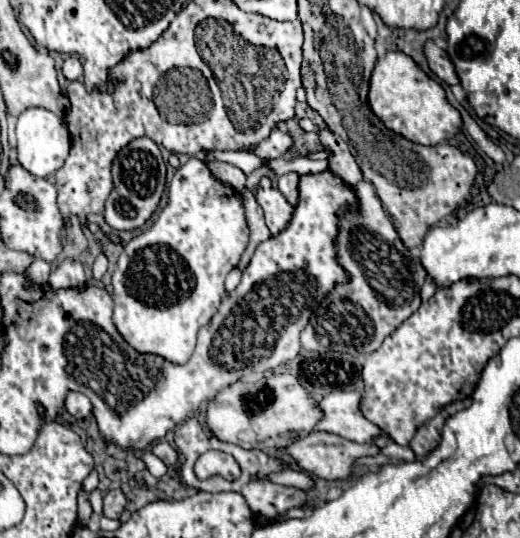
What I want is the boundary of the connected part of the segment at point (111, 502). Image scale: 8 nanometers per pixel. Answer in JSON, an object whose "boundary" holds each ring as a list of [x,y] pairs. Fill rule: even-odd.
{"boundary":[[[108,490],[104,494],[104,516],[106,518],[120,518],[120,514],[124,512],[124,506],[126,506],[126,498],[122,490]]]}

